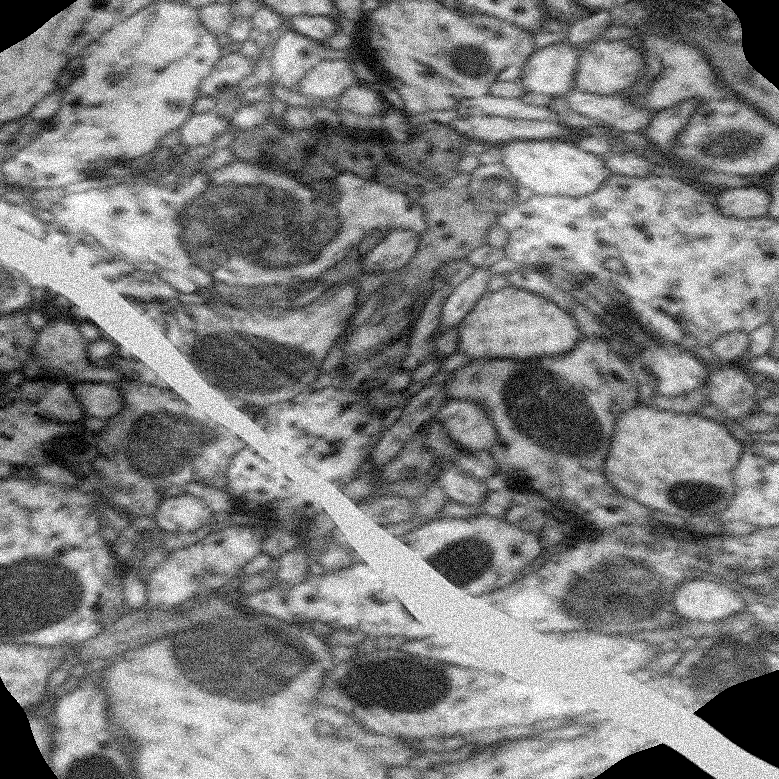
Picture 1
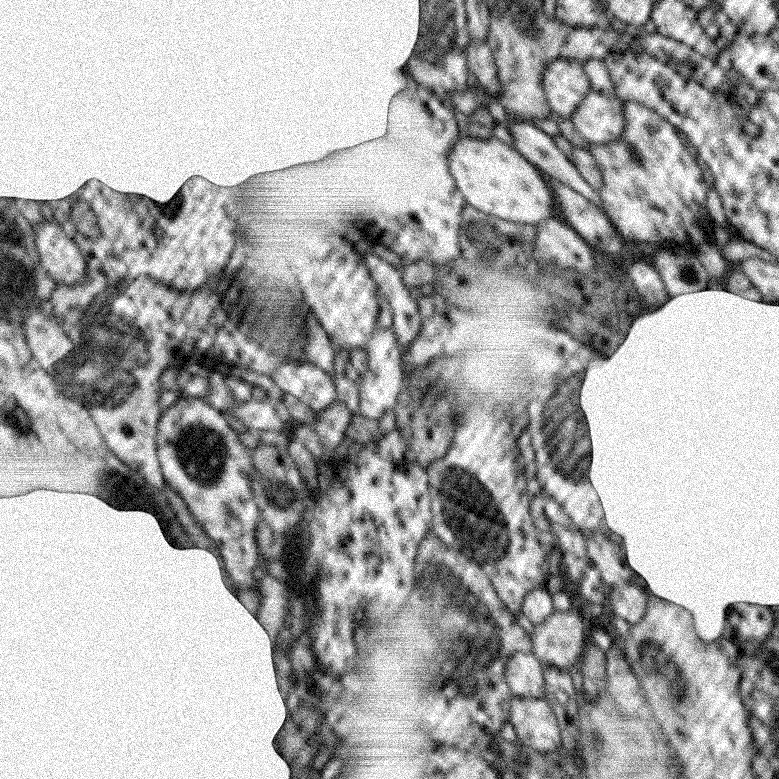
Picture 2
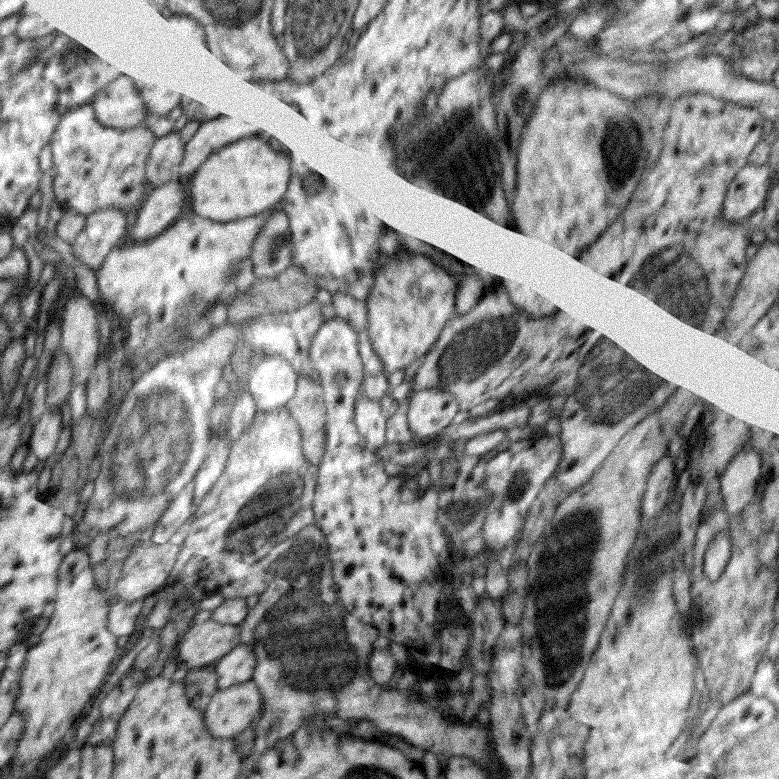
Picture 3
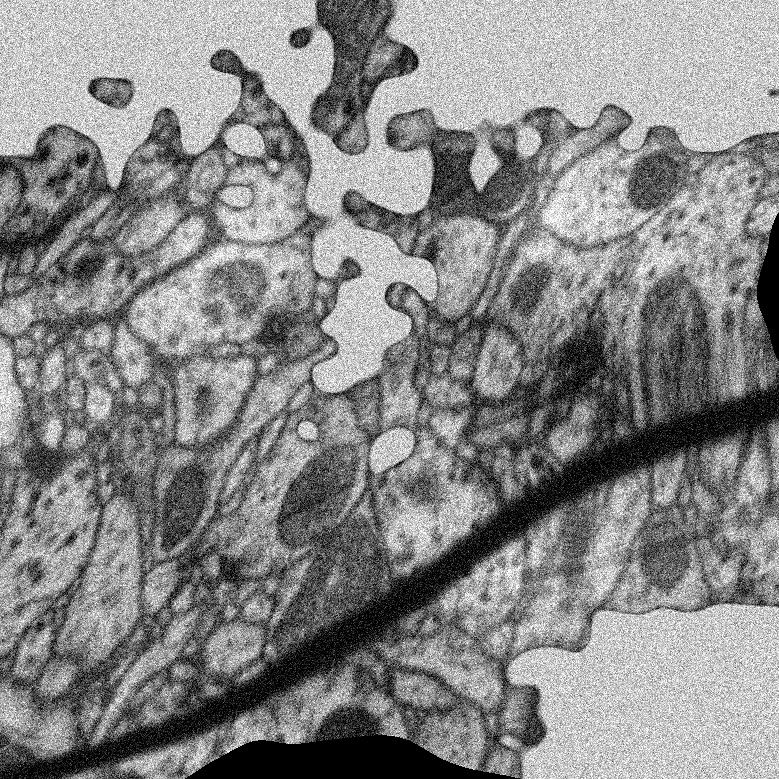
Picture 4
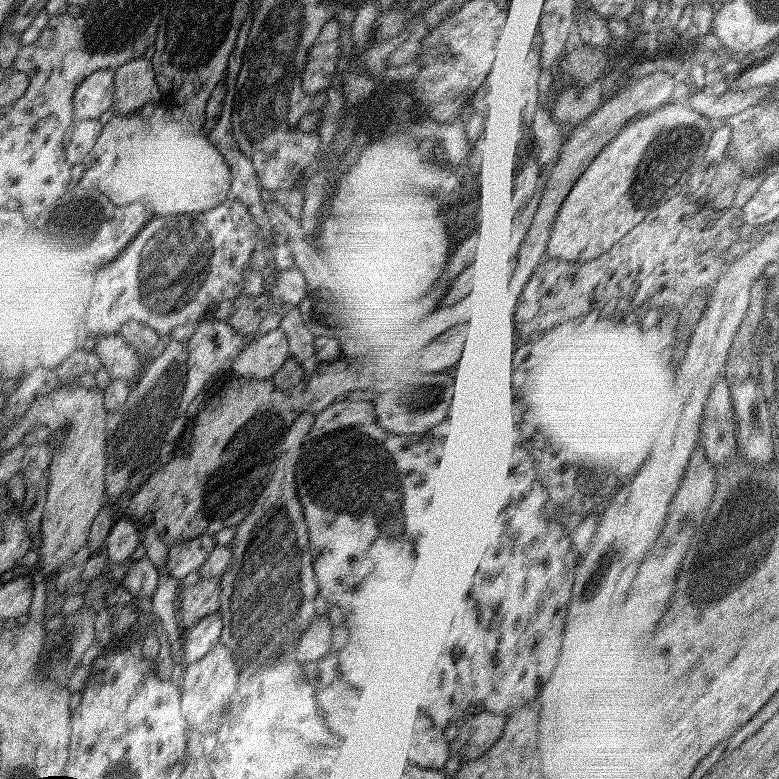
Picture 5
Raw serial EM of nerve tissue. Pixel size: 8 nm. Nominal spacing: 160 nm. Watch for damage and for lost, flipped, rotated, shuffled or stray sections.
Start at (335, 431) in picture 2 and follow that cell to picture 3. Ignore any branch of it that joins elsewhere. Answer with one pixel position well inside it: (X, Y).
(397, 430)

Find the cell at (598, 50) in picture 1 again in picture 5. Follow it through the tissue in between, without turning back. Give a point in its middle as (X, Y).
(135, 85)

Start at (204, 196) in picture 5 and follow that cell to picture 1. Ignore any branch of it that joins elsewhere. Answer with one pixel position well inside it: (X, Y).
(550, 168)

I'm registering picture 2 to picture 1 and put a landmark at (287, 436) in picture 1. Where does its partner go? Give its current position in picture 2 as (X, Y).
(402, 531)

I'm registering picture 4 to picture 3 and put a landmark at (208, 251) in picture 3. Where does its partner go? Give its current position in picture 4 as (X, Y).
(261, 269)

